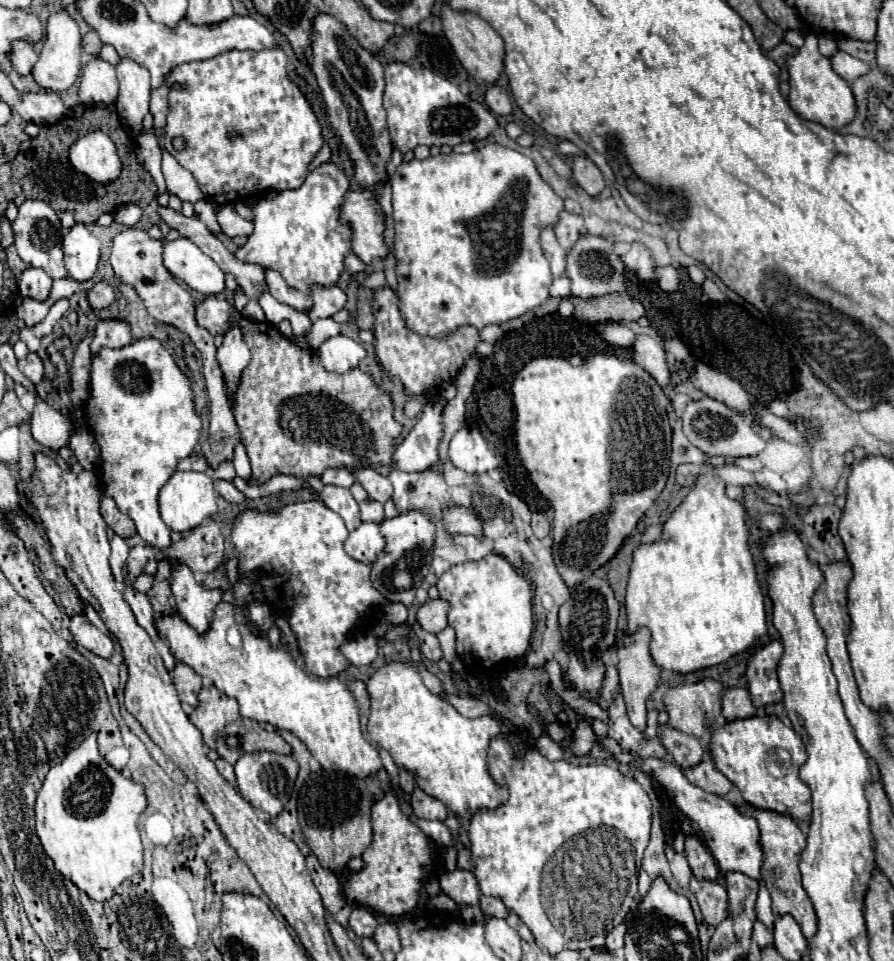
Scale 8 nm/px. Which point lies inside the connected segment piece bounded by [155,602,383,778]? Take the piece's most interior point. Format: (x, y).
(269, 686)

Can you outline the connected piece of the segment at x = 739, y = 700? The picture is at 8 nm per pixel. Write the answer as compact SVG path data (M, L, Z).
M729 688L723 694L723 716L725 720L755 716L755 706L749 698L747 688Z

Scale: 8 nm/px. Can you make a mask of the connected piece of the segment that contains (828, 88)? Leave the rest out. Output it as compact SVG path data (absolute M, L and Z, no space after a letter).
M813 34L805 36L803 48L799 48L799 52L791 56L787 64L789 64L789 84L791 84L789 104L801 118L813 120L831 130L839 130L855 118L857 108L851 86L833 70L829 58L819 54L817 36Z

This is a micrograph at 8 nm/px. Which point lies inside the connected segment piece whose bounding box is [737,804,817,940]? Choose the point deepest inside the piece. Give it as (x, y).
(783, 841)

